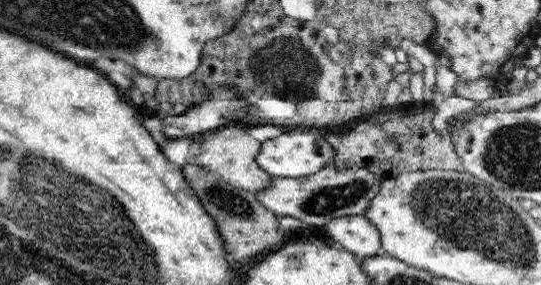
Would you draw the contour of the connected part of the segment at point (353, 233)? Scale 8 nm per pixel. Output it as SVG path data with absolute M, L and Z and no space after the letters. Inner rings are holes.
M367 216L335 218L323 229L332 242L365 260L383 255L383 235Z

